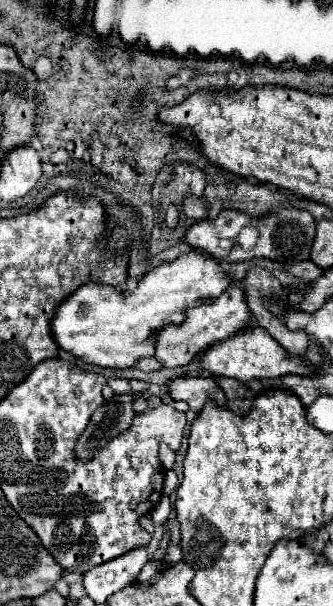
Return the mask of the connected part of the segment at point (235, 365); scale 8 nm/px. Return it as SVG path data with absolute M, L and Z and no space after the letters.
M247 326L241 332L233 334L231 338L217 342L209 346L199 356L199 366L211 376L225 376L225 378L237 378L241 382L247 382L251 378L279 378L285 374L313 374L313 366L301 364L301 358L289 356L271 334L261 326Z

